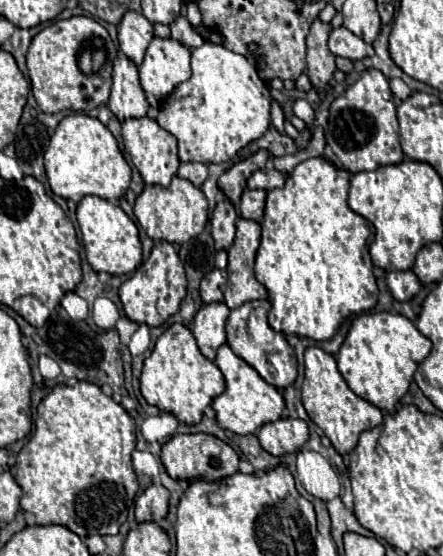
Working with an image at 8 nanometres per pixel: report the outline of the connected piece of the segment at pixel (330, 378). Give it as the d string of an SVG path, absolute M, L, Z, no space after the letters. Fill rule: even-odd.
M320 347L306 349L304 365L306 365L306 377L304 377L304 385L302 385L304 409L308 411L310 421L314 421L324 431L324 435L330 439L332 447L340 455L346 455L356 447L360 433L380 425L384 415L378 407L374 407L368 401L354 395L354 391L346 385L346 381L342 379L340 371L338 371L336 359L332 355L328 355L326 351L322 351Z

